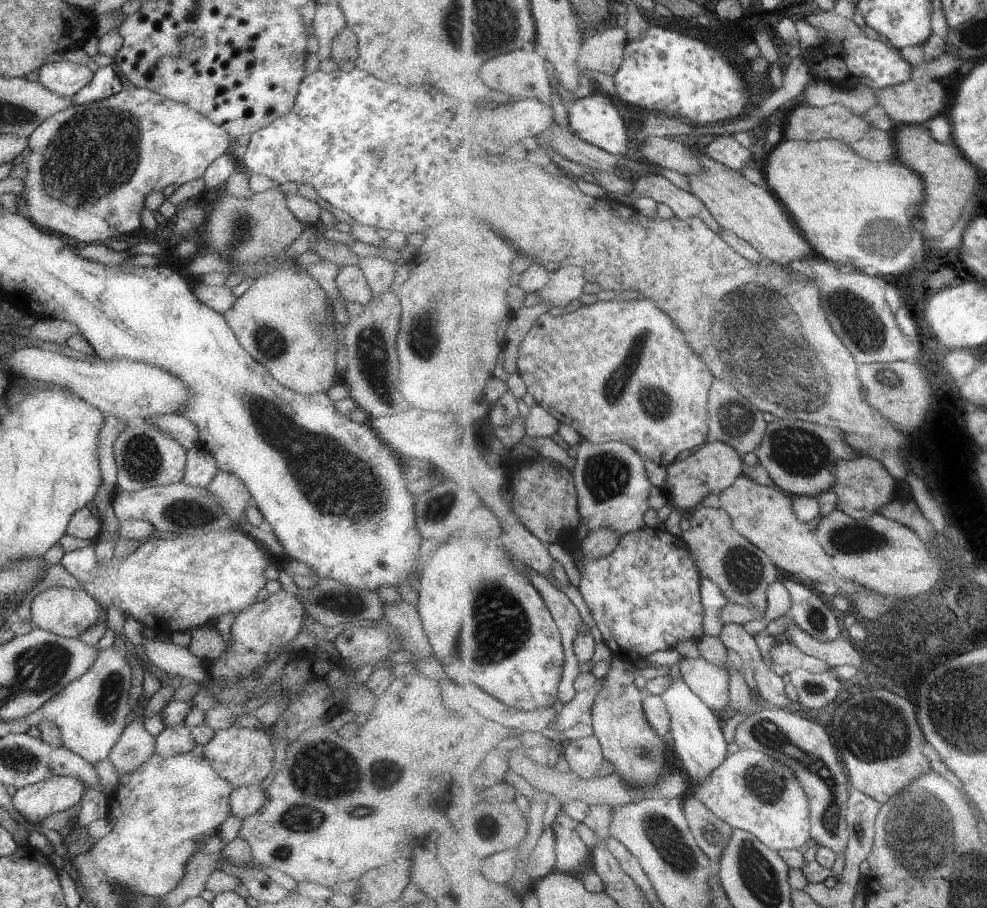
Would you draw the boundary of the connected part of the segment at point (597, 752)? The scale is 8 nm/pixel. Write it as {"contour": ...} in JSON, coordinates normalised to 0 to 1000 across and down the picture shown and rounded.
{"contour":[[[602,808],[572,817],[570,833],[576,839],[580,850],[593,859],[605,856],[603,852],[614,836],[609,818]]]}

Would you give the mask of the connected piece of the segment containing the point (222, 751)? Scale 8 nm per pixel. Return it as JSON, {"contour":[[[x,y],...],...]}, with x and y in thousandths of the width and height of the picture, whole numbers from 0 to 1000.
{"contour":[[[238,797],[217,805],[216,811],[206,820],[205,833],[215,847],[236,868],[261,865],[276,848],[277,822],[268,802],[243,801]]]}

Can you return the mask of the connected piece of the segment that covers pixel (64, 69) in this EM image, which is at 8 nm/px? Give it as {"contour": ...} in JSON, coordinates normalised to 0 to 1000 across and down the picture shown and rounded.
{"contour":[[[71,67],[44,69],[37,76],[37,90],[50,101],[73,107],[94,84],[88,73]]]}

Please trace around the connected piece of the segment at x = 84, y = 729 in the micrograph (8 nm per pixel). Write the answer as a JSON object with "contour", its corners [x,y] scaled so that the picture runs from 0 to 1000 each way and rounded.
{"contour":[[[117,710],[99,715],[92,733],[76,749],[67,753],[57,765],[47,771],[36,783],[23,790],[30,800],[43,793],[54,794],[62,804],[64,822],[93,841],[109,831],[125,803],[131,797],[134,776],[131,757],[134,738],[127,727],[127,717]]]}

